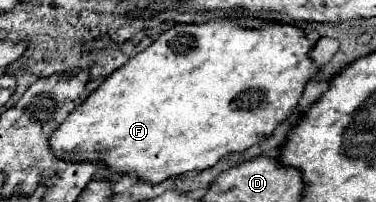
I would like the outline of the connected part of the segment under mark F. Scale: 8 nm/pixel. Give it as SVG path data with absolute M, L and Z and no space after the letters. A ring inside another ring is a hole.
M217 18L207 24L177 24L163 32L151 46L147 46L143 52L139 52L135 58L129 58L121 68L117 68L107 80L101 82L101 86L89 94L89 98L75 108L73 114L69 114L59 128L53 132L49 138L49 148L59 160L65 162L101 162L105 164L111 172L121 172L121 174L137 174L139 180L149 182L149 184L159 184L167 178L181 176L185 172L201 172L217 164L221 158L225 158L229 152L243 152L249 146L265 140L273 132L277 124L281 124L291 110L297 106L297 100L303 94L303 88L311 76L319 72L319 68L309 60L309 52L313 48L313 42L305 38L303 28L293 26L293 24L275 24L275 22L265 22L261 30L245 30L237 26L237 20L233 18Z

